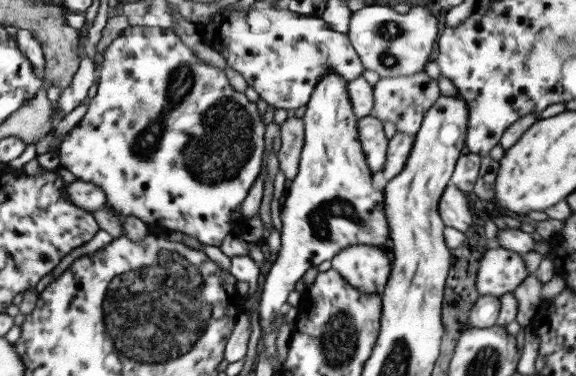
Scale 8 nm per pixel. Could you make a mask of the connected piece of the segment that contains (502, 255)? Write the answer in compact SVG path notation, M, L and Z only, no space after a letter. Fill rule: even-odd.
M492 246L480 257L475 276L479 295L499 297L513 291L528 274L520 255Z

